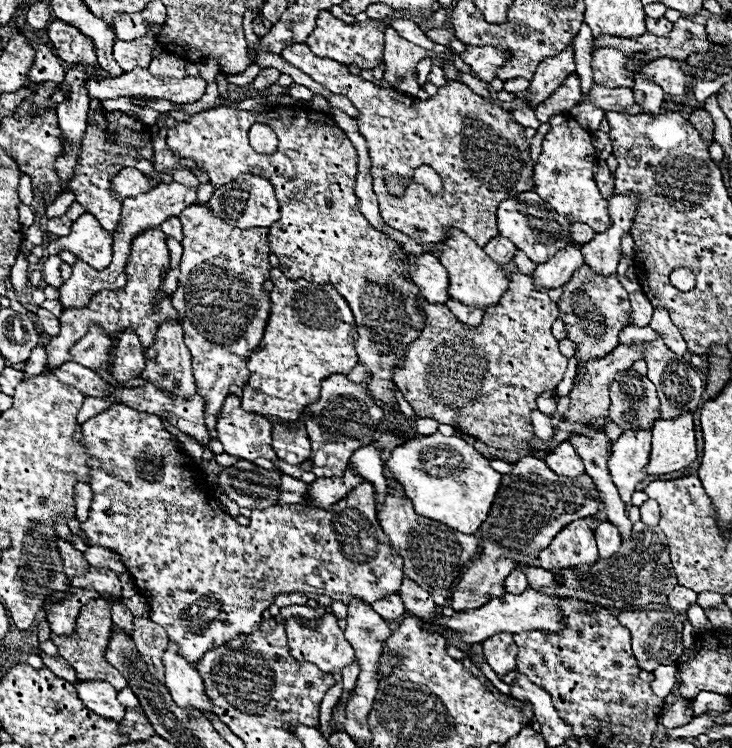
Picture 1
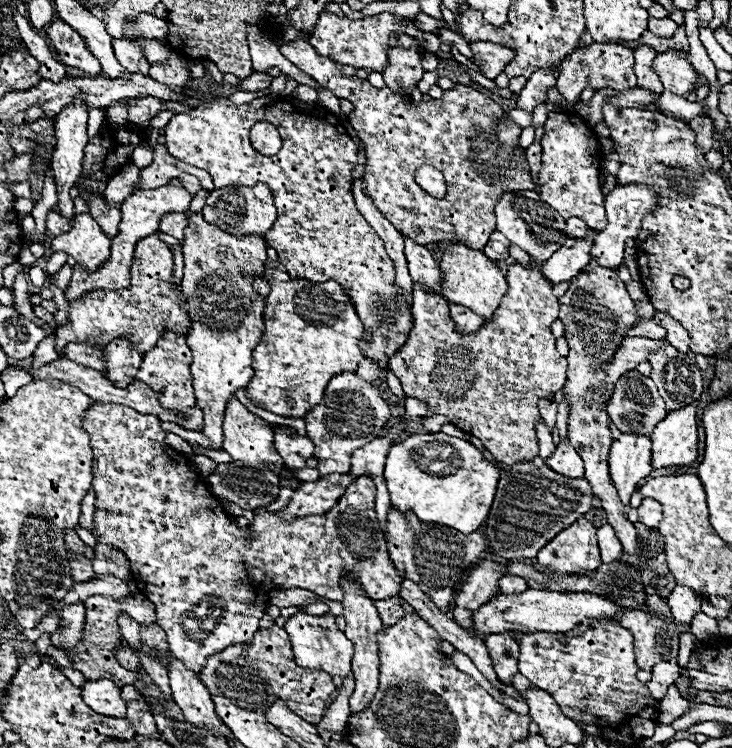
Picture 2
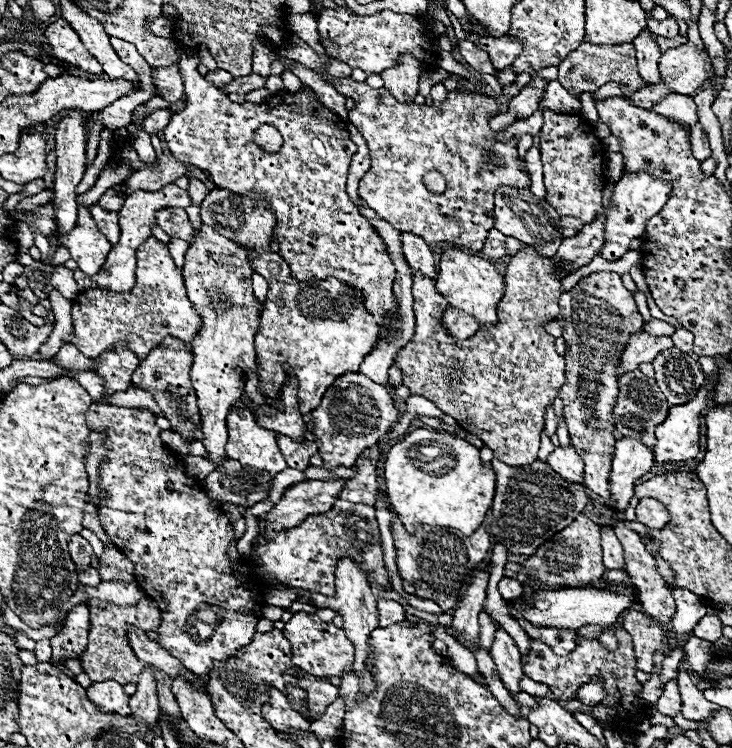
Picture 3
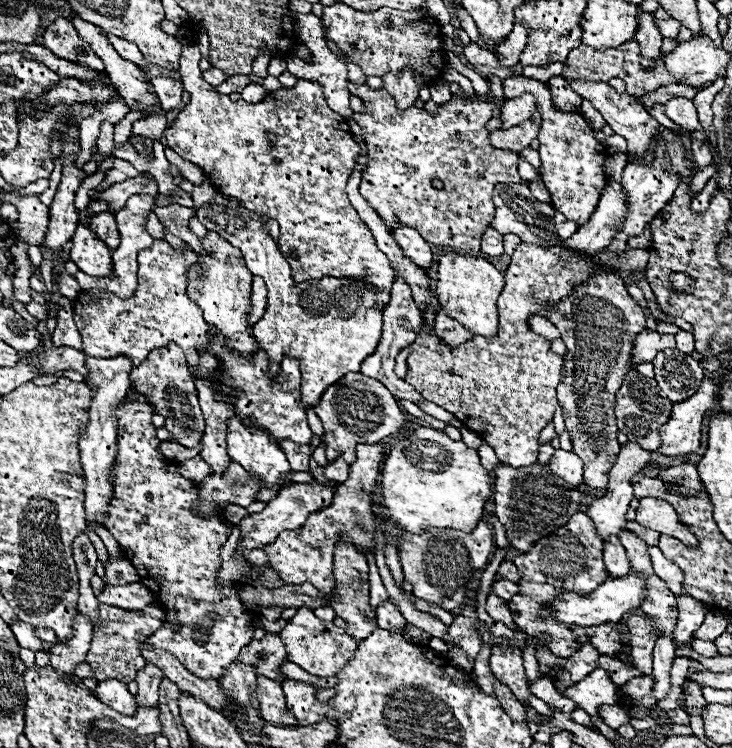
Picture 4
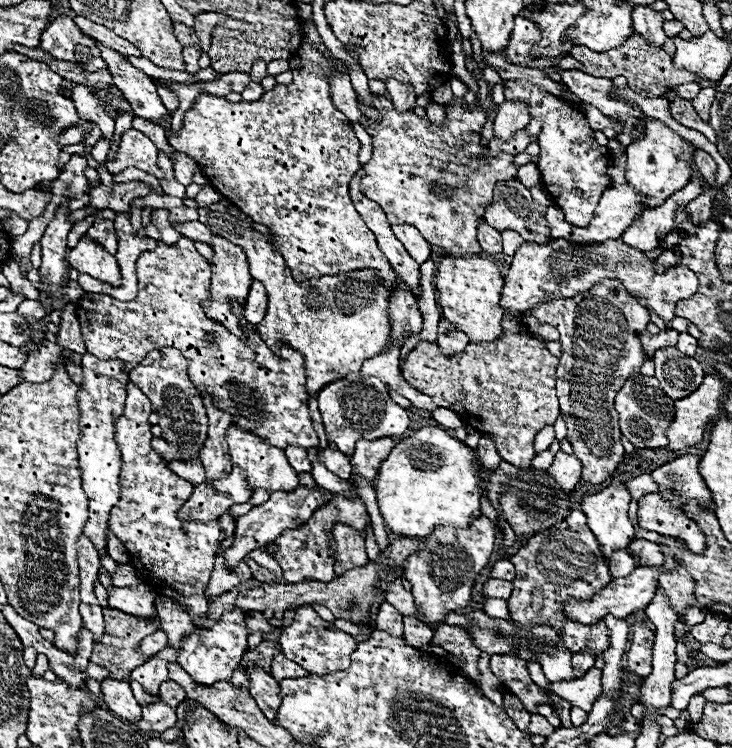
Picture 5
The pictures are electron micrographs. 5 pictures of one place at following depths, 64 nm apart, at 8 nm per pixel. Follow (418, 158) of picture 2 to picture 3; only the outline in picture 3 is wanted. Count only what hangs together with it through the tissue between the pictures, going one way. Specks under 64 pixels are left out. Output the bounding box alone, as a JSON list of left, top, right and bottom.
[280,36,530,250]

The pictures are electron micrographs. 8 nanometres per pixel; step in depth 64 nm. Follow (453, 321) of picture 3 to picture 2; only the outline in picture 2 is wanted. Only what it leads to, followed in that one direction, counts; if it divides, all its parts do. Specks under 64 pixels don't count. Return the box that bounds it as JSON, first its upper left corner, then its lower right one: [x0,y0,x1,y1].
[450,304,484,334]

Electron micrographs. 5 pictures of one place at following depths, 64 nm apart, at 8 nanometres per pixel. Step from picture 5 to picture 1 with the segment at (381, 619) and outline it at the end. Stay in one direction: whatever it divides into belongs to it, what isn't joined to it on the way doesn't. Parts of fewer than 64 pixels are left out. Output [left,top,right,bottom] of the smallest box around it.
[372,594,406,622]

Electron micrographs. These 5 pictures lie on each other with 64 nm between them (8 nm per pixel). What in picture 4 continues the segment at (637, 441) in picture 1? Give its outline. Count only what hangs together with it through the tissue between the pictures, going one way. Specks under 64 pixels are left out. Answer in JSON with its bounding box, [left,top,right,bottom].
[588,442,650,538]

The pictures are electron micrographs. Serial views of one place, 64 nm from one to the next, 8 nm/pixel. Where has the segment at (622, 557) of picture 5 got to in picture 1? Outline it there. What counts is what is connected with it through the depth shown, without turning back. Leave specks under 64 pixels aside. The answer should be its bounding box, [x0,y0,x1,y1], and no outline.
[594,522,622,558]

